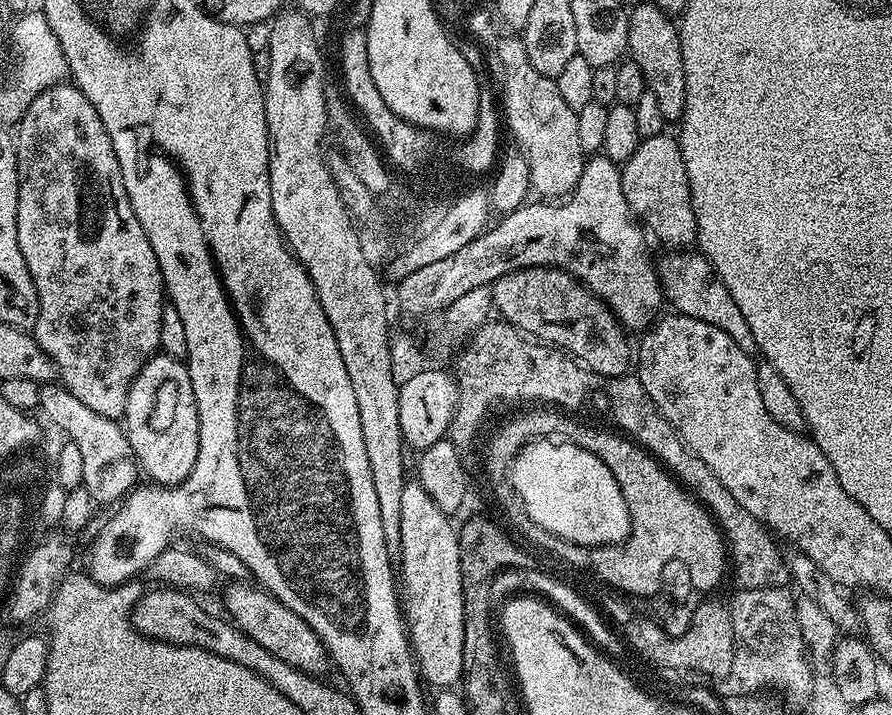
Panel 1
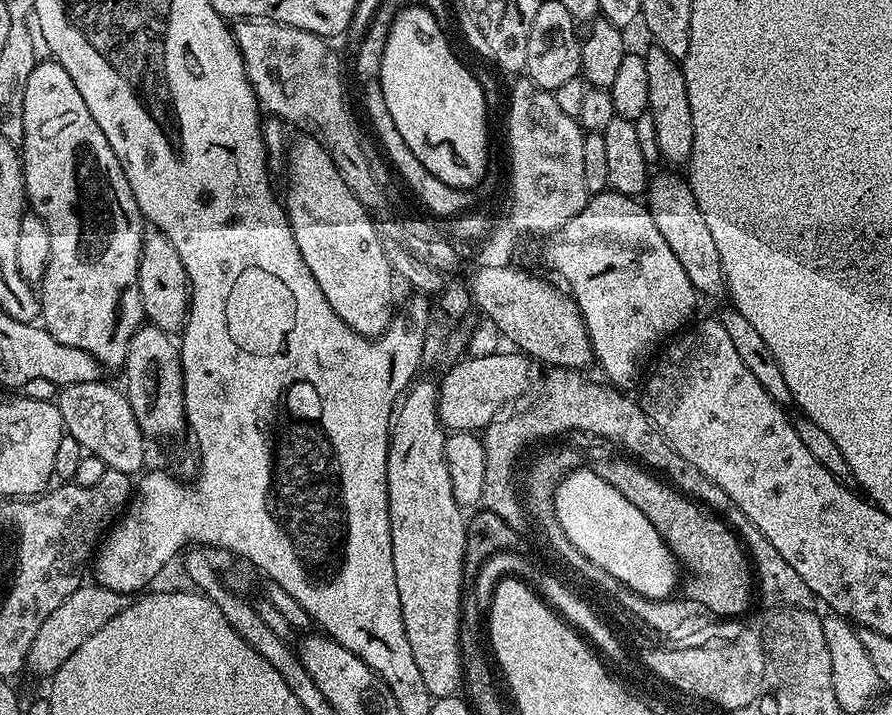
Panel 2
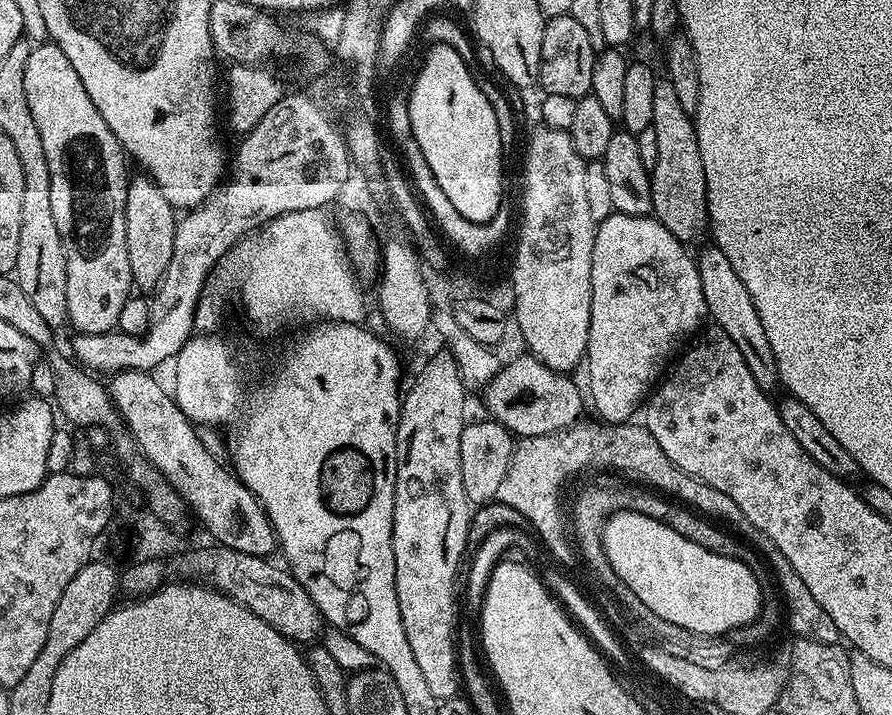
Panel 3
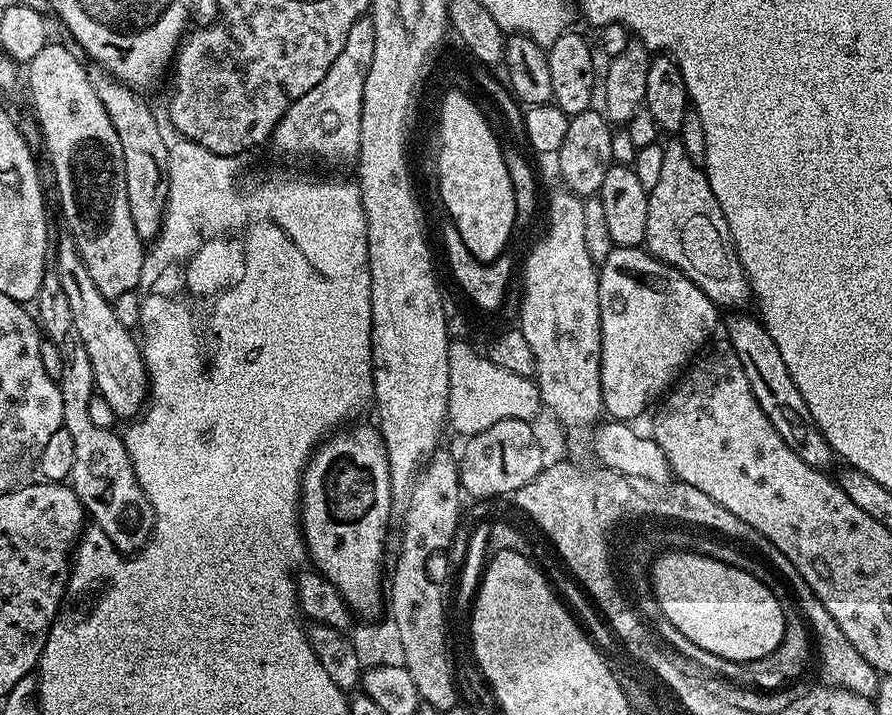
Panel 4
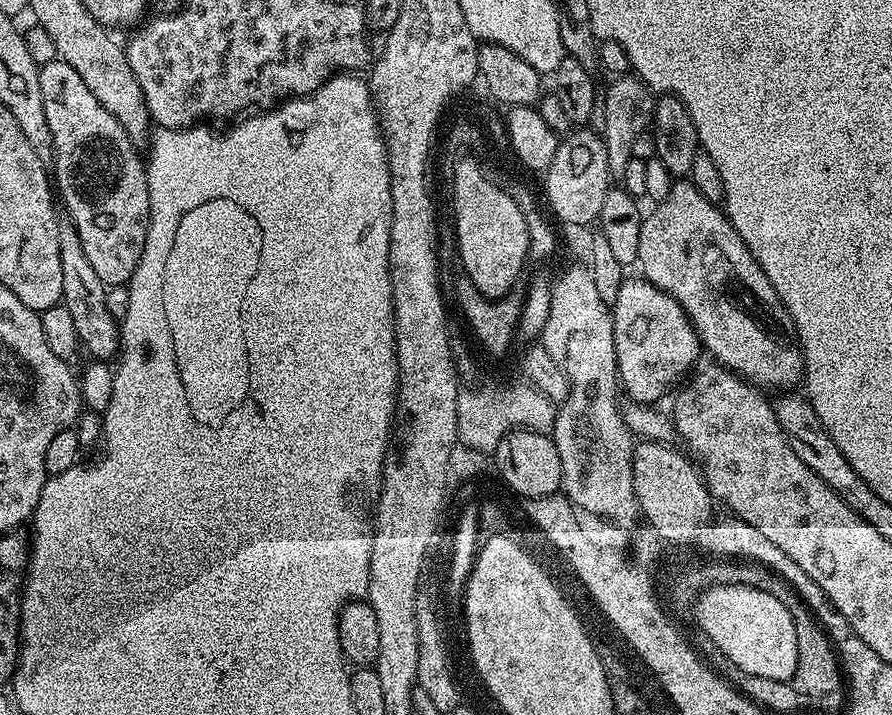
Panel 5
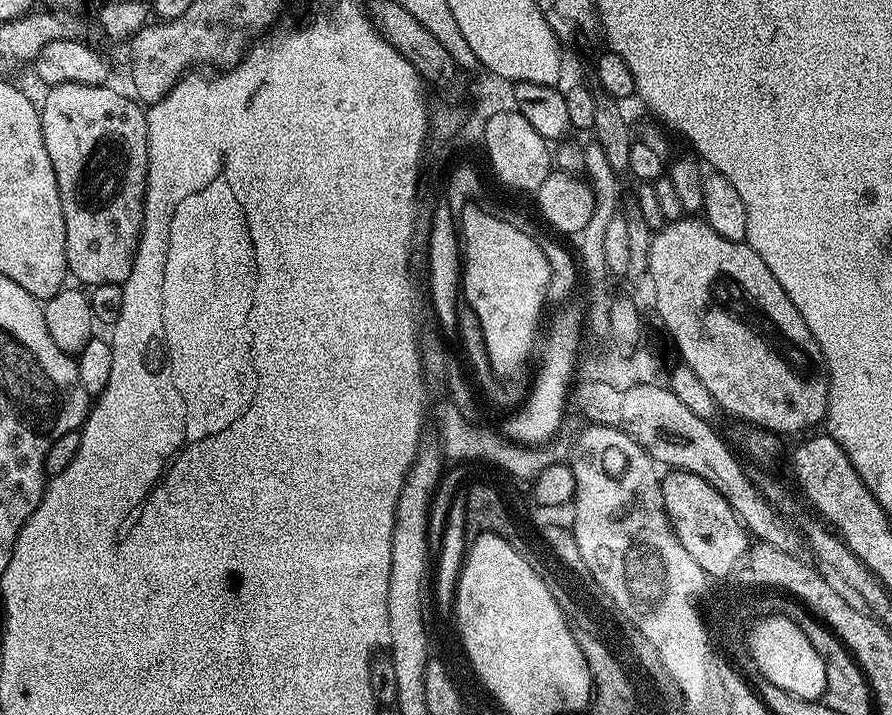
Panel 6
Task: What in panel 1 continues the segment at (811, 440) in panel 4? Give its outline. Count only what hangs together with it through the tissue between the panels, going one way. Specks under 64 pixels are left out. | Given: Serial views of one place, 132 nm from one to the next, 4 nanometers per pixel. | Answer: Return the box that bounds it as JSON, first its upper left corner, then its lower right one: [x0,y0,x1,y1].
[620,132,696,250]

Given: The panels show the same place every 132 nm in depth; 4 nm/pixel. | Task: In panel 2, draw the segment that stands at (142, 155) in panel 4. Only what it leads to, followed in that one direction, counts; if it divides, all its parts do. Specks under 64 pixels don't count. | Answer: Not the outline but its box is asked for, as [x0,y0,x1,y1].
[136,230,190,334]

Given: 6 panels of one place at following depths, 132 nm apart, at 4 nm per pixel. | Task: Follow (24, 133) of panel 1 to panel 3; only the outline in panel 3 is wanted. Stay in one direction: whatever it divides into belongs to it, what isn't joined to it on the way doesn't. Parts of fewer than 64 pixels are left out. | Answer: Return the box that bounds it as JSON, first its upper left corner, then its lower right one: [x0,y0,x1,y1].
[26,42,134,334]

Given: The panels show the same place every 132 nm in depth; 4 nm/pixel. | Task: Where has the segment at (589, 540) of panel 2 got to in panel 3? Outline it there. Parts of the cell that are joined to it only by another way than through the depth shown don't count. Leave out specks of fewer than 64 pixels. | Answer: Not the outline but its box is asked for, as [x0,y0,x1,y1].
[604,512,762,638]

